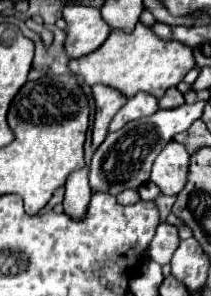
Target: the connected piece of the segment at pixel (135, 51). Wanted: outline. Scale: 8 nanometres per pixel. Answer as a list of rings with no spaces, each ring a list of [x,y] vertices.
[[[138,23],[132,33],[110,31],[108,39],[94,51],[78,59],[70,59],[68,69],[82,77],[88,85],[106,85],[120,91],[124,97],[132,97],[140,91],[154,95],[160,99],[168,87],[176,87],[184,75],[194,67],[194,57],[190,55],[190,47],[178,41],[162,41],[158,39],[150,27]]]

